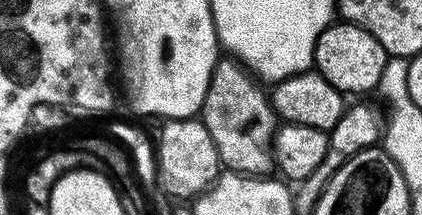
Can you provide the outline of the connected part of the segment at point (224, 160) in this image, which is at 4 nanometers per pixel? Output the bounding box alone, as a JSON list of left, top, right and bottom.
[198,60,278,177]

